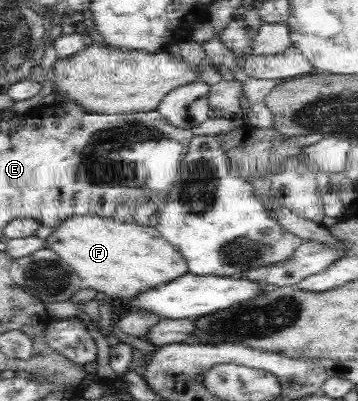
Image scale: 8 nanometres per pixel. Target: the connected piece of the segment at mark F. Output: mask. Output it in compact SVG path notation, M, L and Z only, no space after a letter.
M94 214L62 220L45 238L45 247L73 268L85 288L104 292L114 299L128 300L140 290L165 285L187 272L187 261L155 227L124 223L113 217Z

